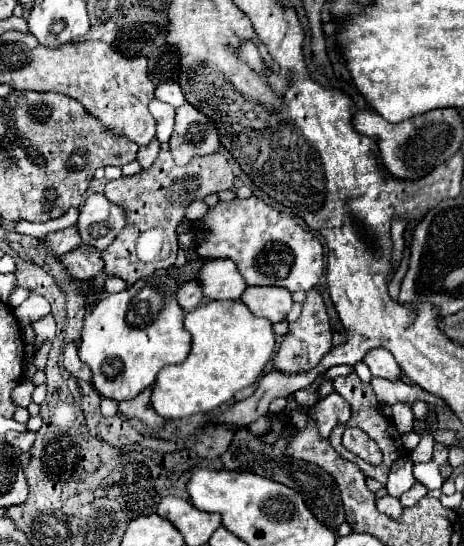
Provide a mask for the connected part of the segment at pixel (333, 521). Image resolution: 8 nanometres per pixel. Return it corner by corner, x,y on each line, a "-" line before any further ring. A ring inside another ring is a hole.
241,428
241,430
237,430
235,440
231,442
229,450
221,456
221,460
223,460
225,468
231,472
253,472
261,478
269,478
269,480
275,480
275,482
281,482
281,484
293,488
295,492
299,492
303,496
307,508
315,514
317,520
321,520
325,526
337,530
339,524
345,522
345,510
343,510
339,486
335,484
333,476
329,476
317,464
295,460
295,458
287,456
285,454
287,446
289,446
289,442
285,436
279,436
275,444
267,444
265,440
251,434
247,428

